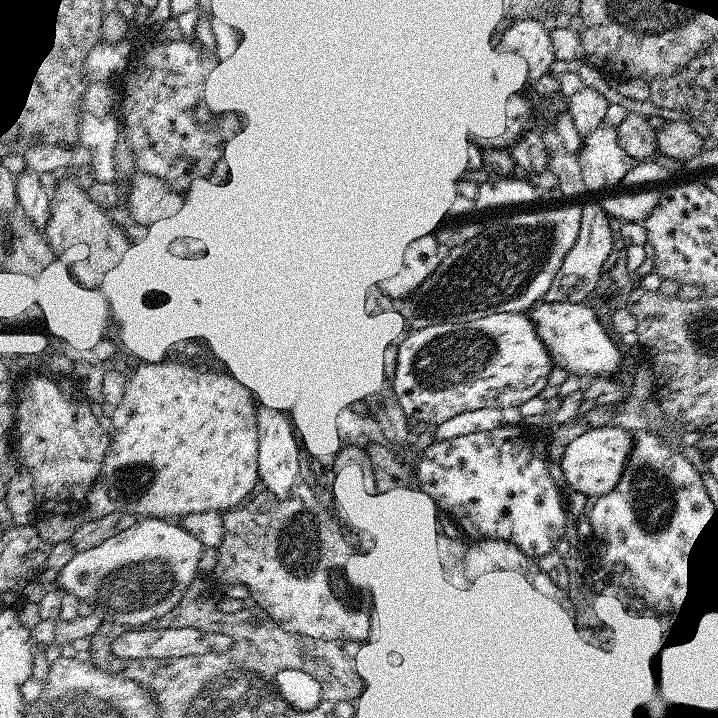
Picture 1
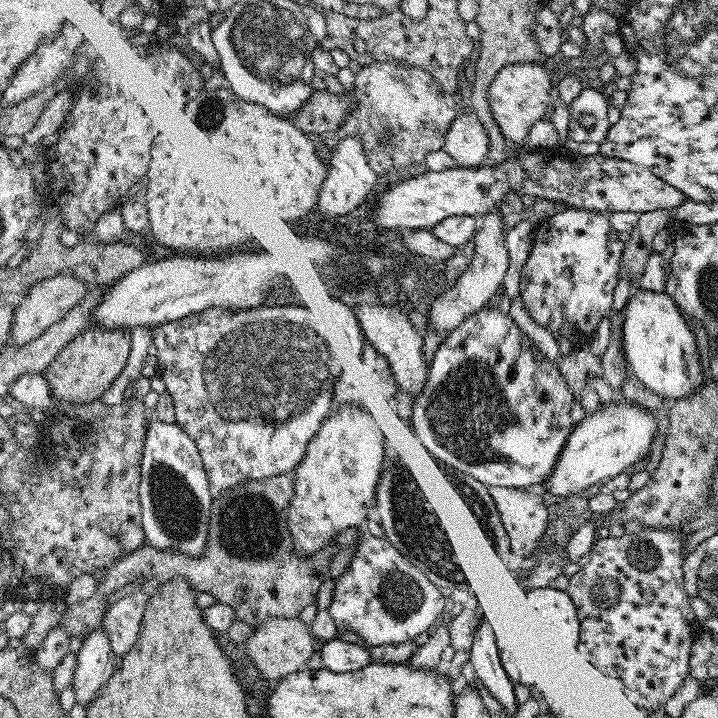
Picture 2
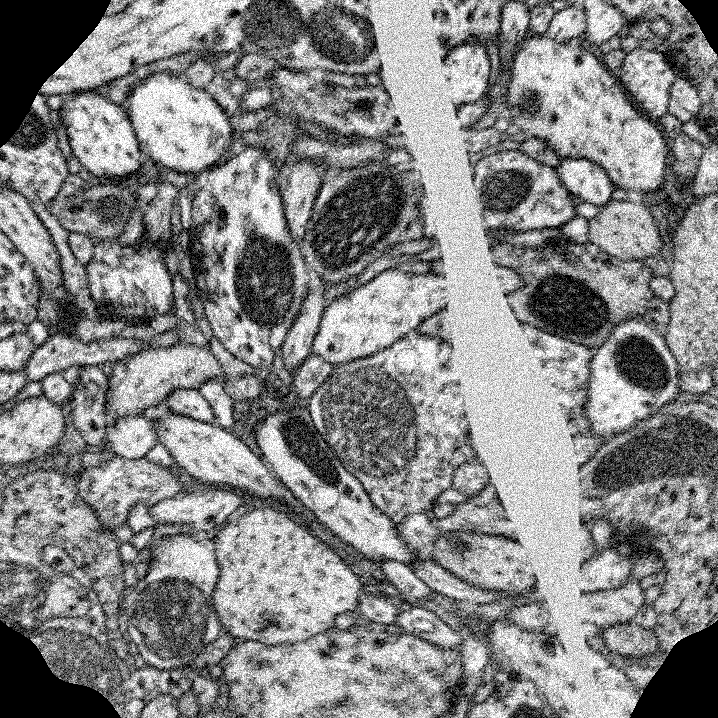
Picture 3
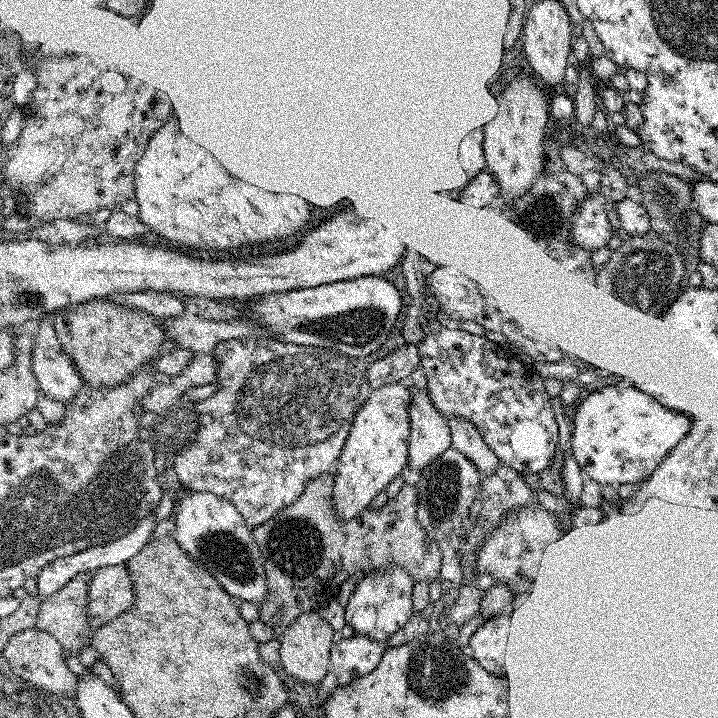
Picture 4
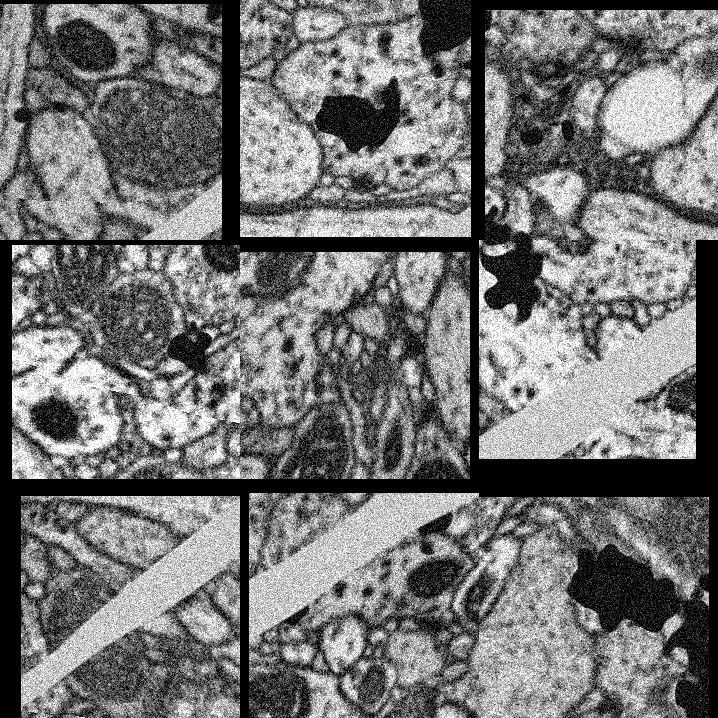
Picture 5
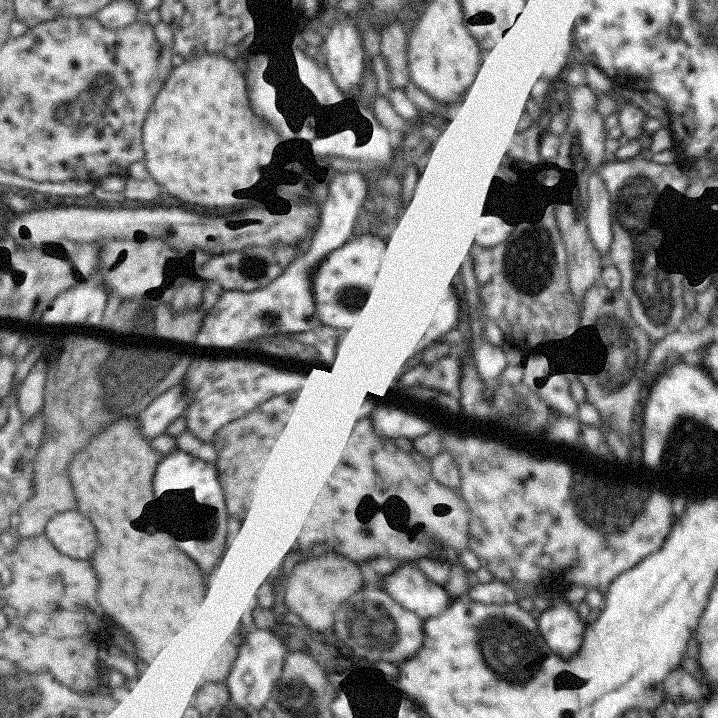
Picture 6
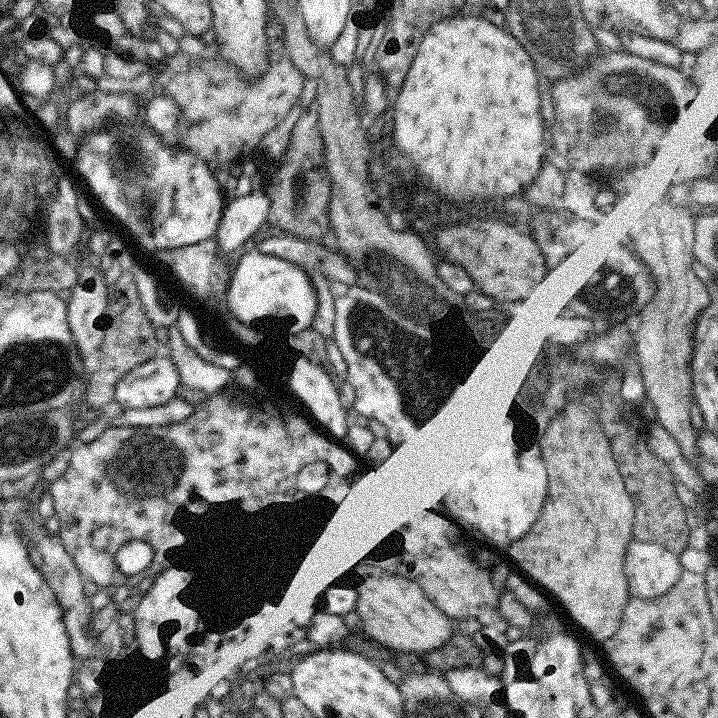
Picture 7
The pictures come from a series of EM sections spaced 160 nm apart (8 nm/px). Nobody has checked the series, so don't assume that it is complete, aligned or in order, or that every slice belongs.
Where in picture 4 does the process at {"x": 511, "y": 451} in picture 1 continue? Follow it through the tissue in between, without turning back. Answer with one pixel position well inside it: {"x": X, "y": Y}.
{"x": 591, "y": 230}

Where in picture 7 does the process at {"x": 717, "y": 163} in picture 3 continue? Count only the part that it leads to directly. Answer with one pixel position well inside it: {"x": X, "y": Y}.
{"x": 471, "y": 684}

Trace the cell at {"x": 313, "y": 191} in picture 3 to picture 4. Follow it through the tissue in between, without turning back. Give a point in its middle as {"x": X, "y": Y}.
{"x": 465, "y": 436}

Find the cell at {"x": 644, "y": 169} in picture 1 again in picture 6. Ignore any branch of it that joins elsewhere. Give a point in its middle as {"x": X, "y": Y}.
{"x": 562, "y": 629}

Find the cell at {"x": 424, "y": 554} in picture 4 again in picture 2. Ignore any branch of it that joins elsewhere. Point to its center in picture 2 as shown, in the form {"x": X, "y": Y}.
{"x": 250, "y": 558}

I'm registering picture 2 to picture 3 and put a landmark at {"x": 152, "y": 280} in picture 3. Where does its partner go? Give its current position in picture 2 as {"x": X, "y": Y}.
{"x": 557, "y": 268}

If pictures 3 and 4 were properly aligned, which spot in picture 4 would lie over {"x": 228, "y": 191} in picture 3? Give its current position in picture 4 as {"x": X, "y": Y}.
{"x": 533, "y": 425}

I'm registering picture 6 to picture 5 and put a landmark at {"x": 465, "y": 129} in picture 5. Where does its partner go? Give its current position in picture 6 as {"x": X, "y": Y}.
{"x": 0, "y": 133}

